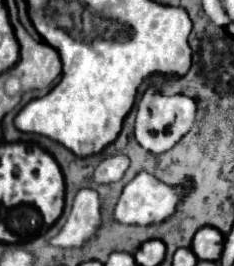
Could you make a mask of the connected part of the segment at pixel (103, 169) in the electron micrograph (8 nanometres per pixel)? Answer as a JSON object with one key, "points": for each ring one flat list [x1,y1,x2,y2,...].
{"points":[[113,155,103,159,95,169,95,181,97,183,113,183,123,177,123,173,129,167,129,157,125,155]]}

